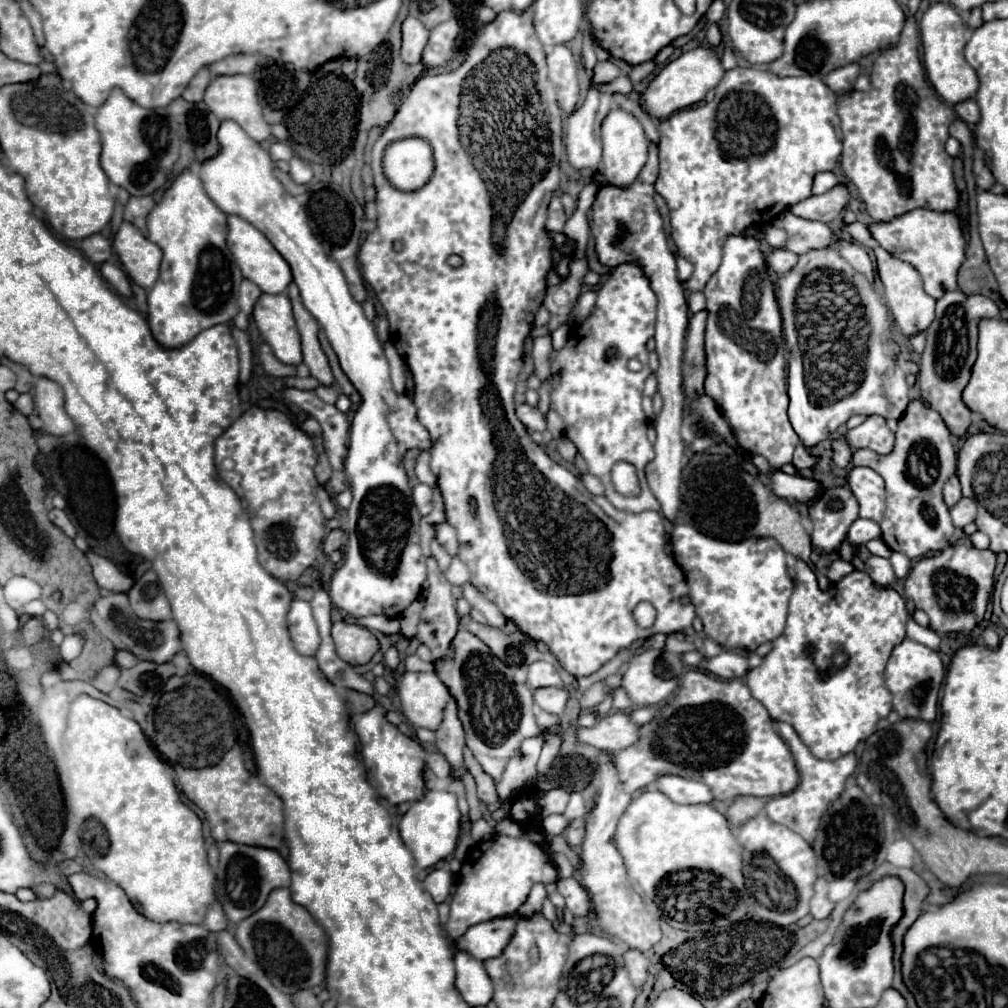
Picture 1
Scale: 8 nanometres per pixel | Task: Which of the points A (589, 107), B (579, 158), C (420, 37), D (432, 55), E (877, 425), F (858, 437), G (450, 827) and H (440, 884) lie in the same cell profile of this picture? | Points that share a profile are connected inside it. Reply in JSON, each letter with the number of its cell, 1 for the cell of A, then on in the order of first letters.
{"A":1,"B":1,"C":2,"D":3,"E":4,"F":4,"G":5,"H":6}

